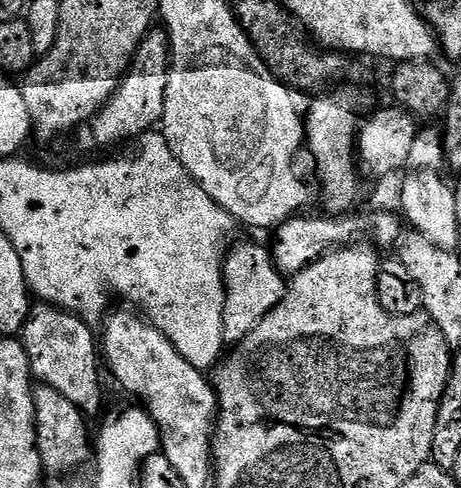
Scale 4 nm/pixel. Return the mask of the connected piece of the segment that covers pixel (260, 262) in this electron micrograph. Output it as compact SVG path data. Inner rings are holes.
M253 241L234 244L225 265L225 314L223 331L226 342L240 343L285 297L286 278L273 261L272 252Z

